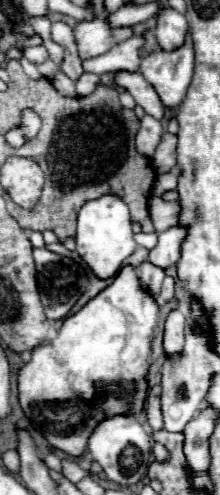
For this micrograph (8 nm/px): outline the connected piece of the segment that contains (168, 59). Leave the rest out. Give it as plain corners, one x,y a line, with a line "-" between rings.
190,32
186,34
186,42
182,48
172,52
152,52
142,58
140,72
154,86
162,104
170,110
176,110
184,100
186,88
192,80
194,68
194,46

